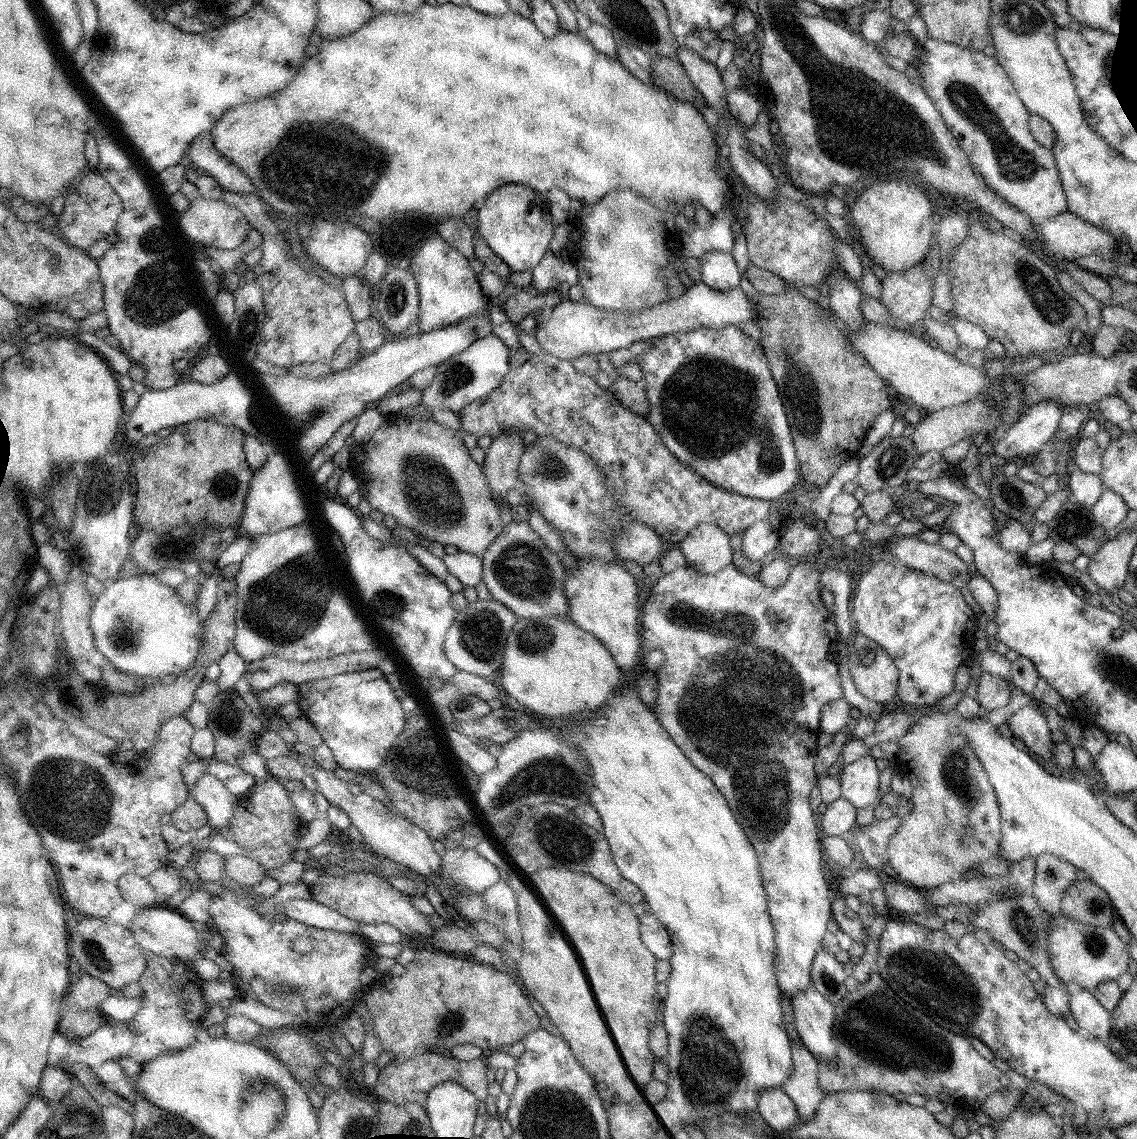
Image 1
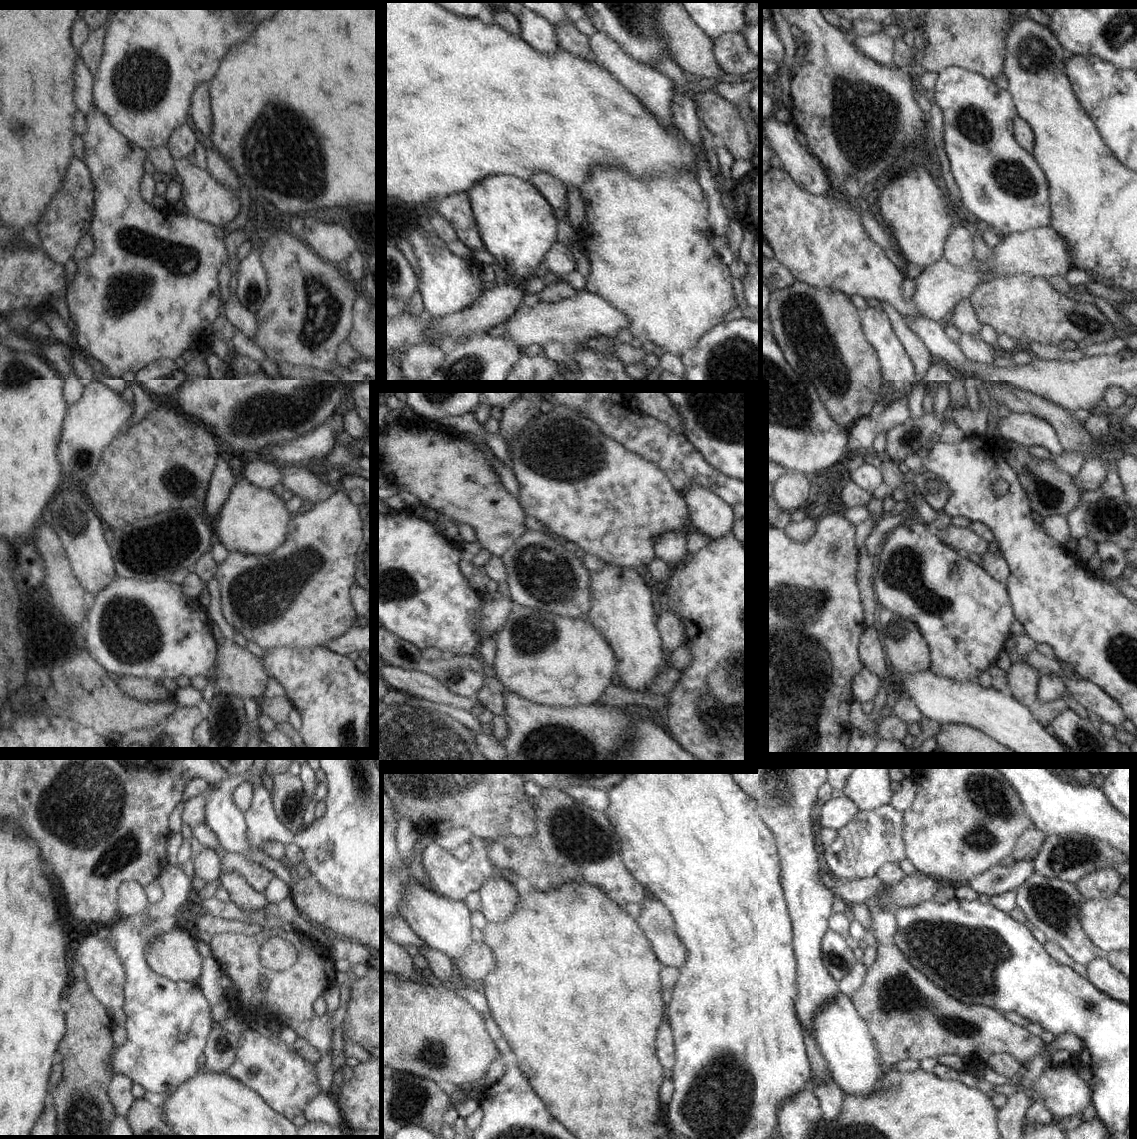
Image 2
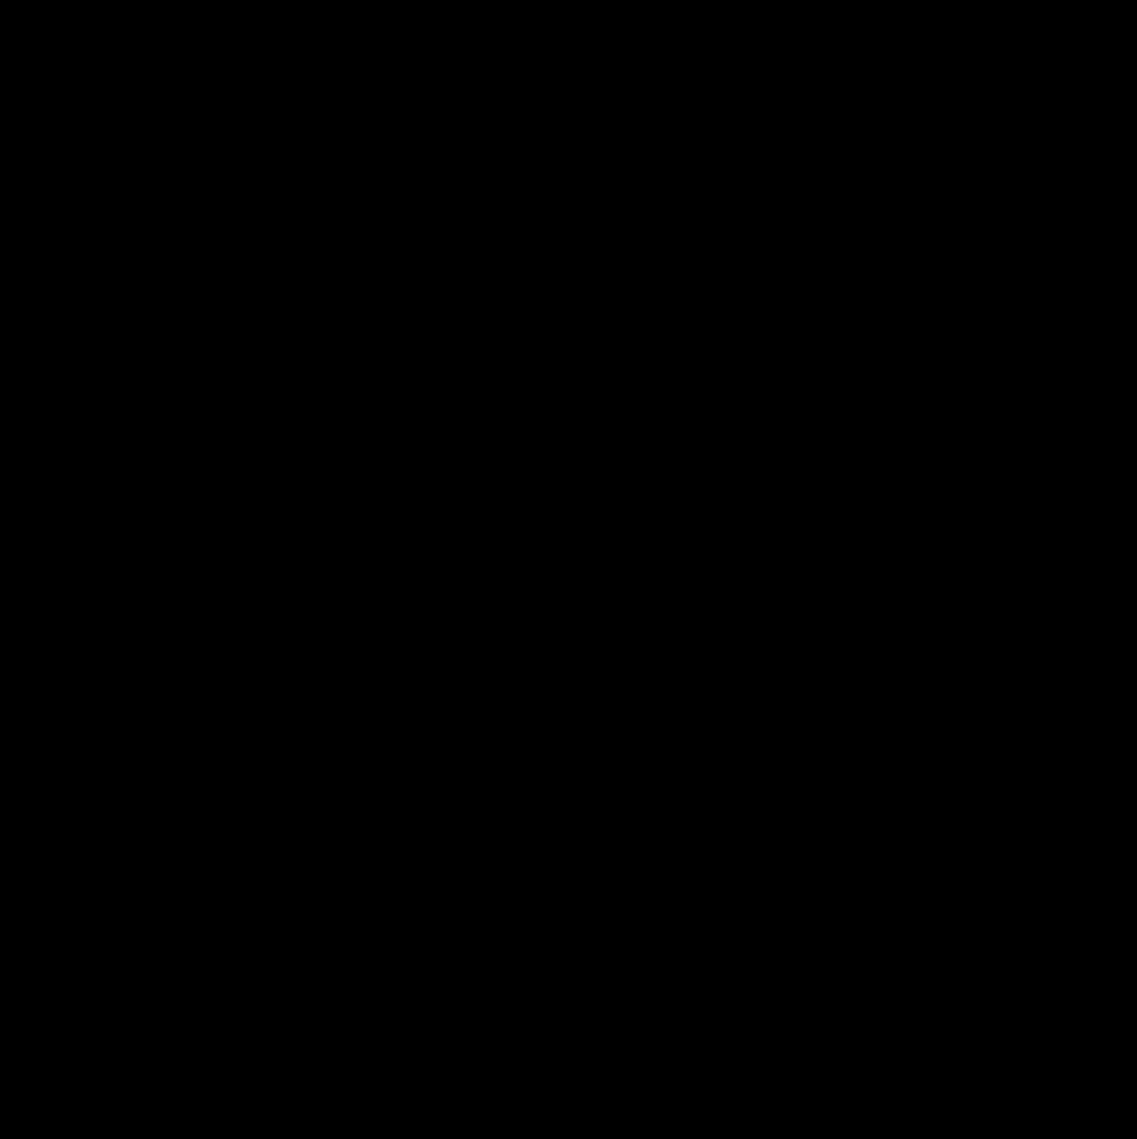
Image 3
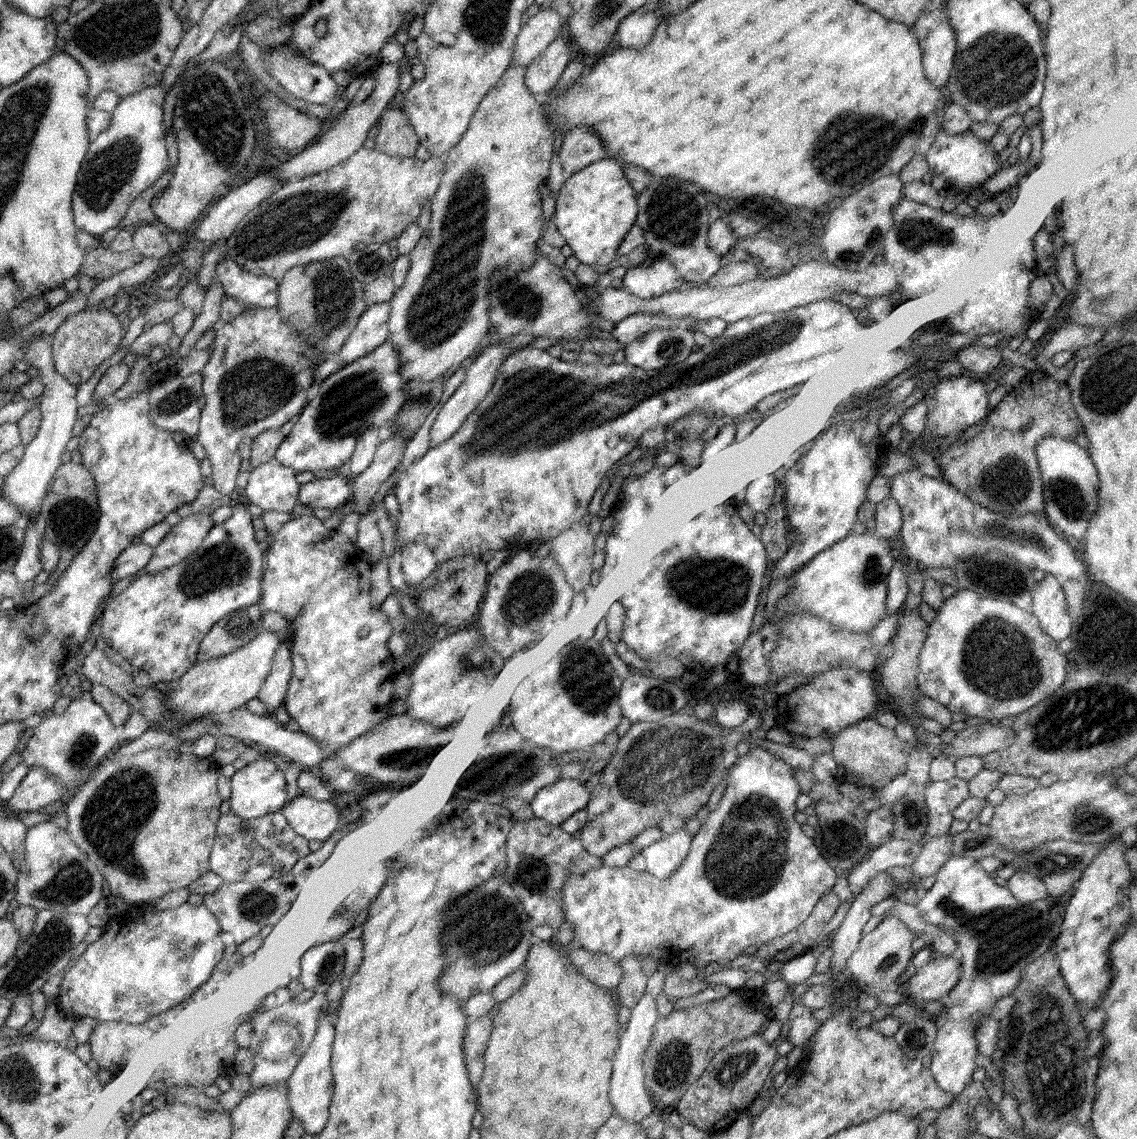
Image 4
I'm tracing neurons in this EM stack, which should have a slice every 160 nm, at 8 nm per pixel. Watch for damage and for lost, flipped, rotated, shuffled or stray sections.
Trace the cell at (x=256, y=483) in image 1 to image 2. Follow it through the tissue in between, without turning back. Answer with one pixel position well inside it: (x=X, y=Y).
(x=252, y=522)

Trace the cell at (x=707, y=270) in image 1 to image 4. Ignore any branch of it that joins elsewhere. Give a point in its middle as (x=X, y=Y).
(x=373, y=331)

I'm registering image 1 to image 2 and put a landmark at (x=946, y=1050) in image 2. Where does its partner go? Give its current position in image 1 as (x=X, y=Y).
(x=938, y=1088)

